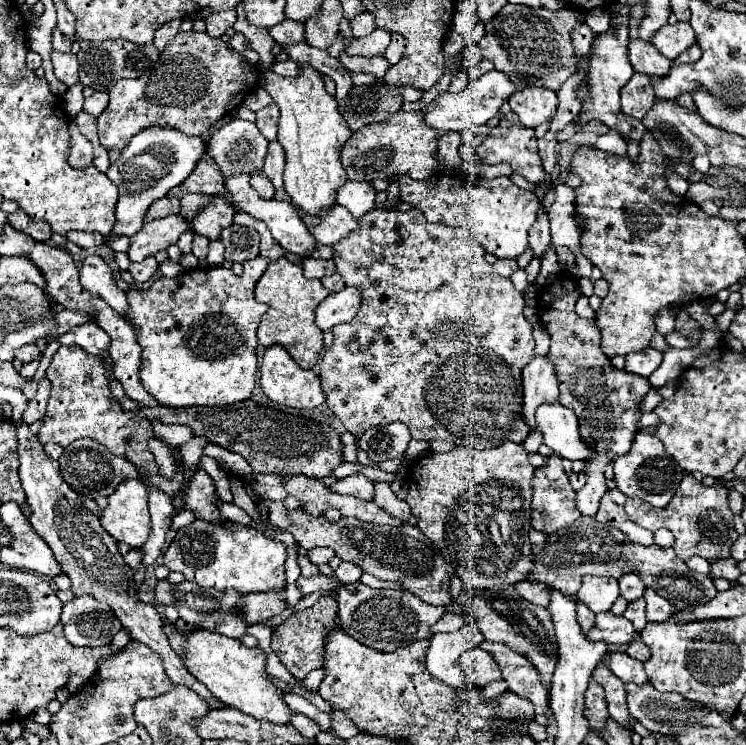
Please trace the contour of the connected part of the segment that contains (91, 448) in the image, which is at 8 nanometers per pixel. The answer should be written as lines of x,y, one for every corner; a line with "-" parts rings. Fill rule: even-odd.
82,438
72,442
70,446
64,448
62,456
60,456
60,474
62,478
82,496
90,496
90,498
98,498
98,496
110,496
118,484
130,480
130,478
138,478
138,468
128,462
124,456
114,456
110,454
102,444
90,440
90,438

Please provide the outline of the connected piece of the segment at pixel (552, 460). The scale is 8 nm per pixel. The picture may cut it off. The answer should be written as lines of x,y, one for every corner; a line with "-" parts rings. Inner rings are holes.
556,454
550,456
548,464
534,472
532,490
534,490
534,496
532,496
532,504
530,504
530,524
532,524
534,530
550,534
550,532
560,530
562,526
572,524
574,520
578,520
582,516
578,512
578,508
576,508
576,500
574,500
576,492
568,484
568,474
566,474
566,470
562,466
560,456
556,456

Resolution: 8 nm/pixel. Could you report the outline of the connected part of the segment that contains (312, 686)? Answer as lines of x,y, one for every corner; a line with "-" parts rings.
318,668
318,670
312,670
308,676
306,676
306,680
302,682
302,686
308,690
308,692
318,692
318,686
320,686
320,680
322,680
322,676
324,676
324,670
322,668

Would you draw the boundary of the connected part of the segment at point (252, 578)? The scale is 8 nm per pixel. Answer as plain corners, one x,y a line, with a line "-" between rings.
202,522
180,528
170,548
164,554
164,566
178,570
186,580
196,582
202,588
216,590
238,590
248,592
268,592
282,590
286,584
286,546
278,540
266,538
252,526
242,526
236,522

